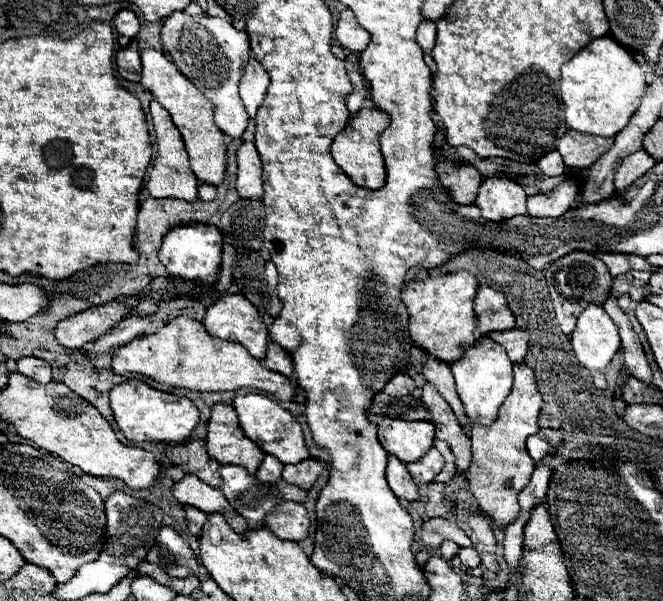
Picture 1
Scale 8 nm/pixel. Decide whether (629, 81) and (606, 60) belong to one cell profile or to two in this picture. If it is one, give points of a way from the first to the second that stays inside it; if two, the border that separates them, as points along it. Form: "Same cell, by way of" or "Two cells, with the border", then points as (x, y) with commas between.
Same cell, by way of (625, 74)

